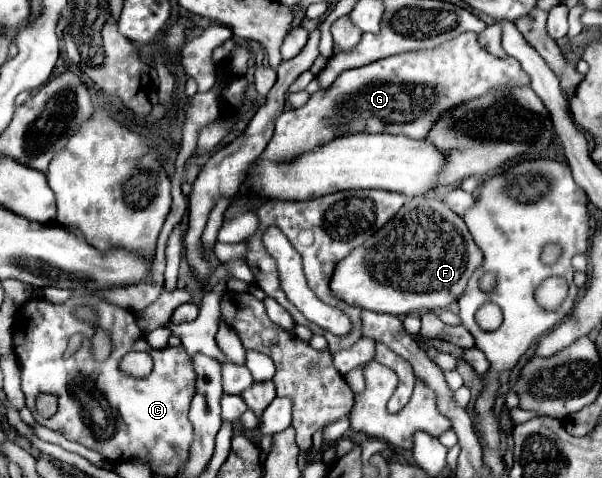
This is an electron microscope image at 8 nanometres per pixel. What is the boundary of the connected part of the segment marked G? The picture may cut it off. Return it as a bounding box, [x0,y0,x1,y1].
[261,33,529,163]

